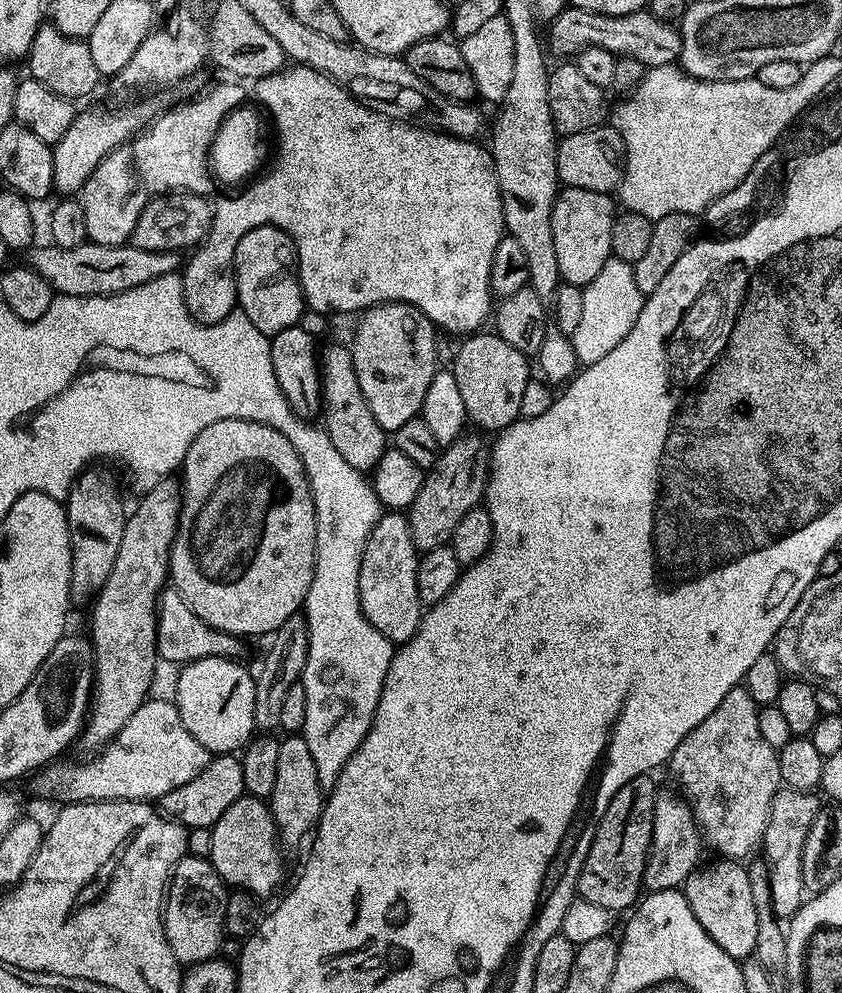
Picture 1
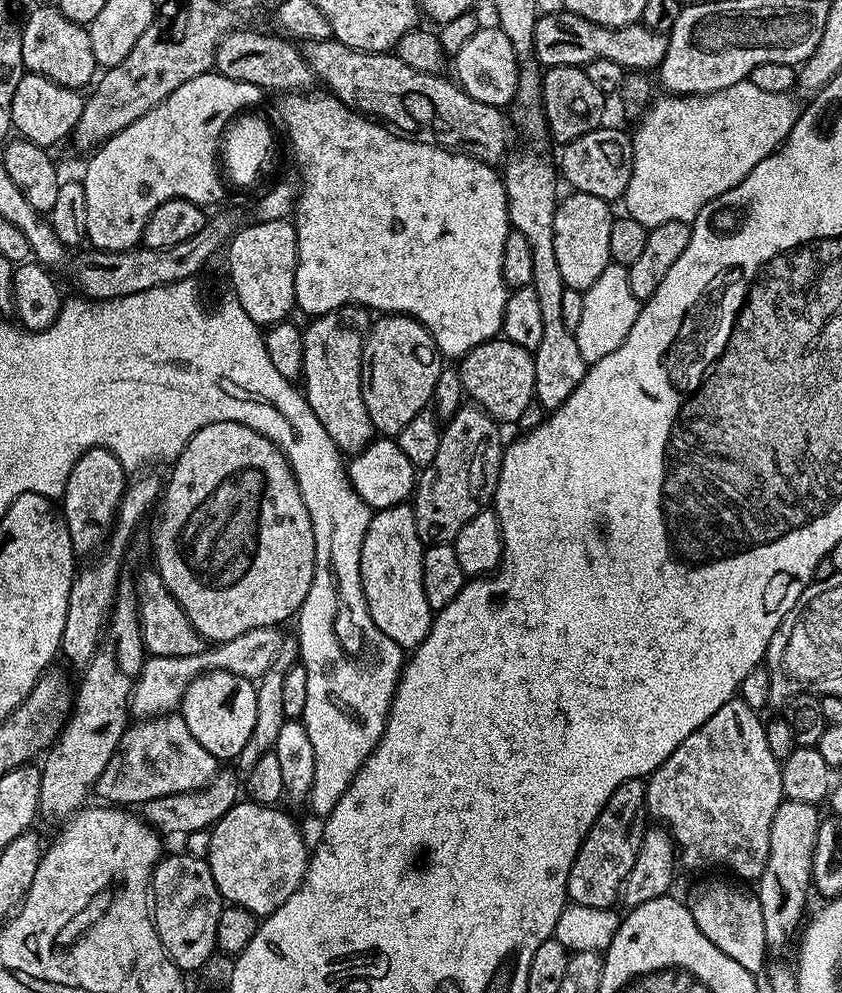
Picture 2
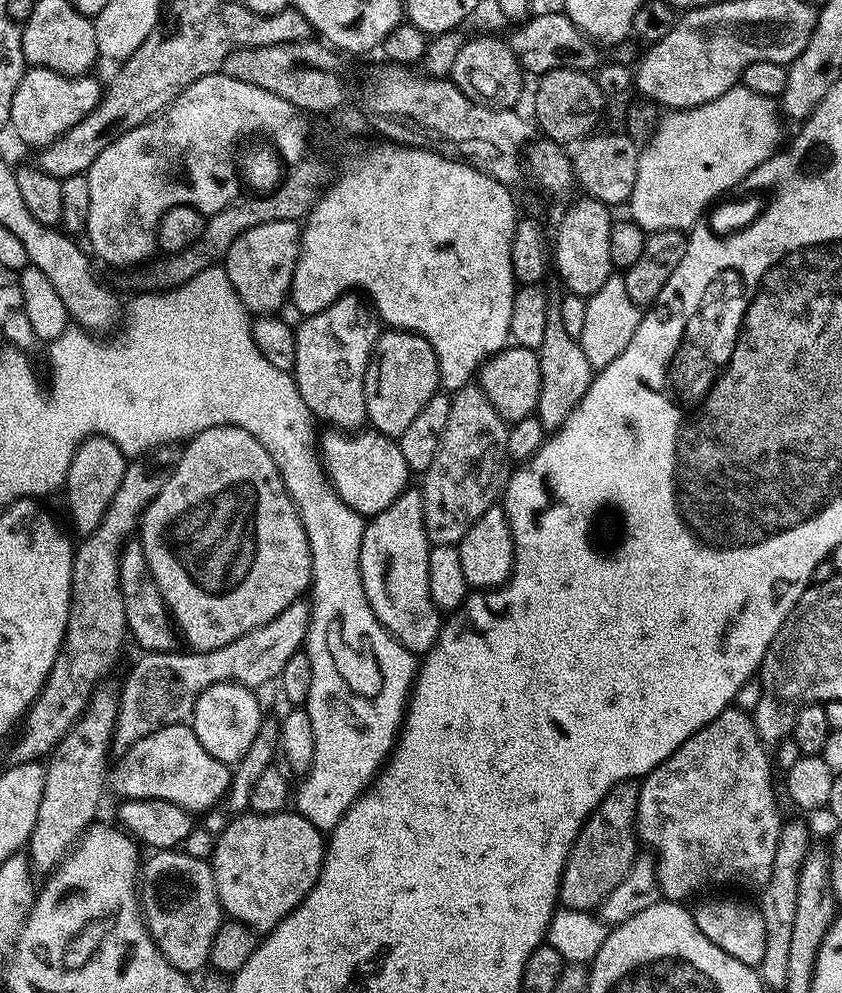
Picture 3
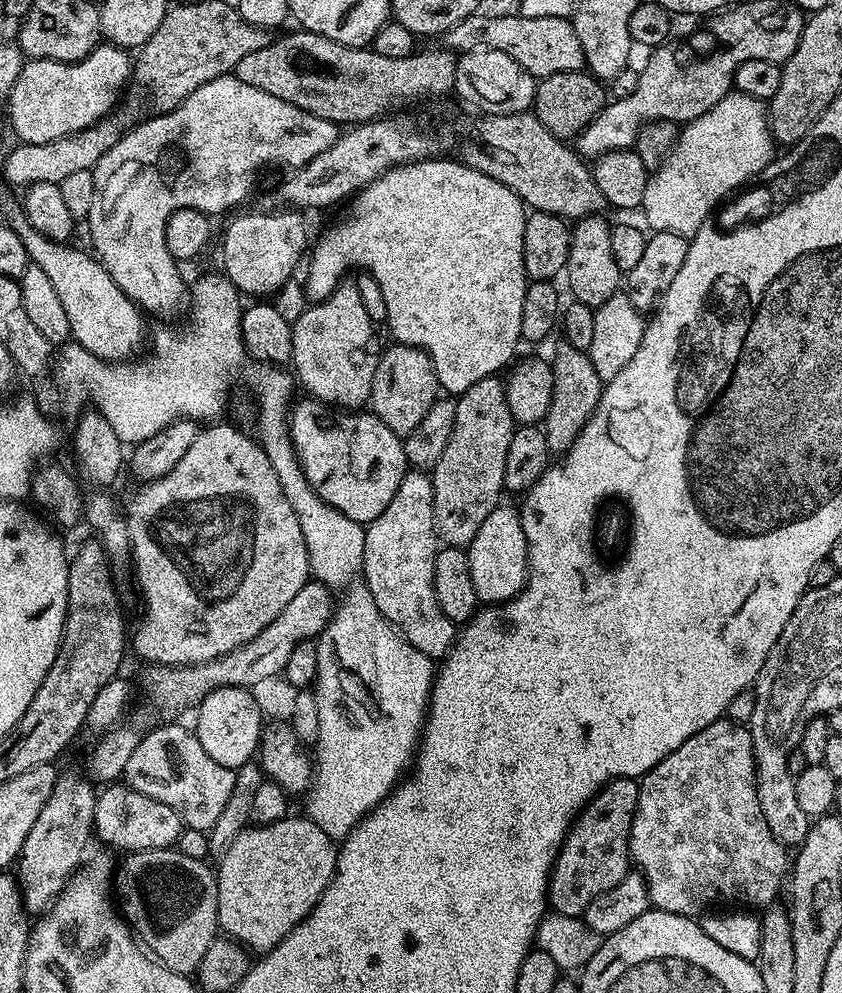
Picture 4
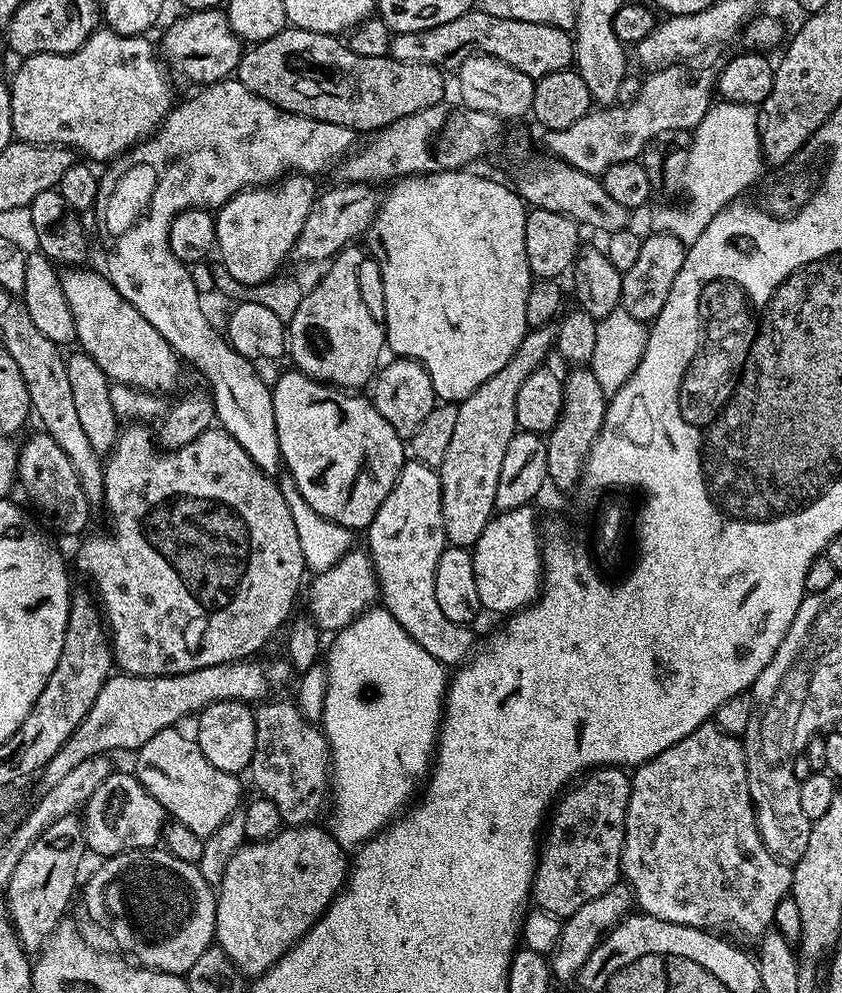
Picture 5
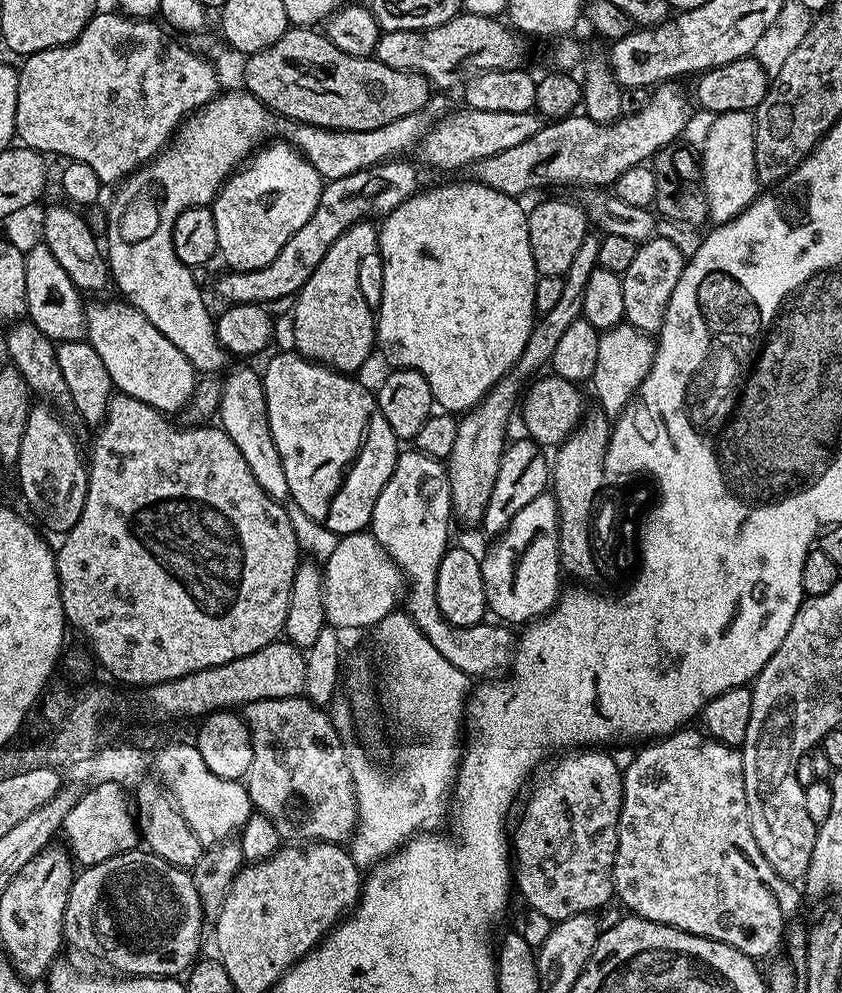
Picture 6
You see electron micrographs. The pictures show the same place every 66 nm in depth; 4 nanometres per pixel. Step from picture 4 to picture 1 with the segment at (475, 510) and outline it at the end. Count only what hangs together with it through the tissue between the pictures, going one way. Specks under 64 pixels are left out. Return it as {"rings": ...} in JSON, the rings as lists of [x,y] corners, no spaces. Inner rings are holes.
{"rings":[[[460,434],[455,437],[452,445],[445,447],[436,460],[433,468],[427,469],[422,482],[422,490],[418,490],[418,498],[406,510],[408,525],[410,526],[410,538],[414,542],[417,553],[423,554],[434,550],[438,546],[448,544],[451,541],[458,521],[462,519],[462,514],[470,514],[483,501],[484,487],[488,484],[488,465],[490,463],[490,444],[484,441],[483,435],[464,436]]]}

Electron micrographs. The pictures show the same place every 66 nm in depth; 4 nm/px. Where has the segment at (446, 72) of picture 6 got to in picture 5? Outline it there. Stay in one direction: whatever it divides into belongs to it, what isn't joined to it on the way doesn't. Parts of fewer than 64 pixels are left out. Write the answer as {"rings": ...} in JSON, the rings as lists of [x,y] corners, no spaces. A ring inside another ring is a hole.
{"rings":[[[469,10],[454,22],[446,22],[442,26],[434,26],[430,30],[414,30],[413,32],[397,32],[392,36],[390,55],[398,62],[411,64],[434,64],[445,66],[453,60],[480,53],[493,56],[514,70],[522,70],[522,74],[541,80],[546,74],[554,74],[571,69],[574,64],[574,40],[567,31],[558,26],[539,25],[535,22],[524,22],[514,17],[501,14],[491,16],[488,12]]]}

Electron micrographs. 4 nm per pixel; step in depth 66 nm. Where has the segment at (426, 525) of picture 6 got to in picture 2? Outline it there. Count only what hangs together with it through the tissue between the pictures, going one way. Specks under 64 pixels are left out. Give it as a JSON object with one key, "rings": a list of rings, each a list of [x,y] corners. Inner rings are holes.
{"rings":[[[411,503],[373,511],[360,551],[360,585],[374,626],[405,650],[416,649],[427,638],[434,615],[430,602],[426,602],[426,590],[422,590],[425,547],[418,538]]]}

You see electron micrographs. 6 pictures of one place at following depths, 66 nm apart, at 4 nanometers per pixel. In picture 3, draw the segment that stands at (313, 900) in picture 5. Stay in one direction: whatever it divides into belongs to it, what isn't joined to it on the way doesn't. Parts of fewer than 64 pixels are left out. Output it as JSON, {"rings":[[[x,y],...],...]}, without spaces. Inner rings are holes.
{"rings":[[[249,810],[233,815],[231,819],[218,832],[210,861],[220,906],[225,917],[242,922],[257,934],[267,934],[304,901],[306,894],[310,894],[318,882],[318,874],[324,865],[326,836],[295,810],[274,814],[258,814]]]}

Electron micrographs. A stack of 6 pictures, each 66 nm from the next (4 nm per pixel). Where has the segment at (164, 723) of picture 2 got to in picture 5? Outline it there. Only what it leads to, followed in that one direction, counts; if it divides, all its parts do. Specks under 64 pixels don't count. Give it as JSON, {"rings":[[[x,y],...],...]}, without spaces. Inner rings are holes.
{"rings":[[[176,726],[167,728],[142,745],[135,753],[134,775],[175,823],[206,837],[214,834],[214,830],[218,830],[218,826],[222,826],[222,822],[241,807],[241,777],[235,772],[218,770],[218,766],[202,754],[195,739],[191,735],[183,736],[180,730]]]}

